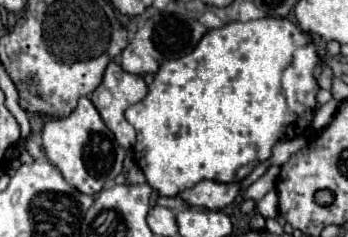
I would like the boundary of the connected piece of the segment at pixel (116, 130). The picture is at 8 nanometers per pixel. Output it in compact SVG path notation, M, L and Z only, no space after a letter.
M112 61L104 73L102 83L90 97L94 107L98 107L102 121L106 123L106 127L110 127L116 141L124 149L132 149L136 143L136 131L126 121L124 111L130 105L142 101L146 93L148 93L148 85L140 75L130 75Z

